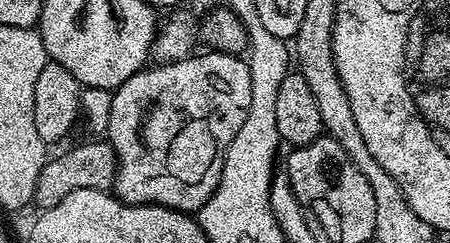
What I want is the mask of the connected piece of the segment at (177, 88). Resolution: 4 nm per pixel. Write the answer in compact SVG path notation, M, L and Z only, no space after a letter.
M210 49L207 55L191 54L184 59L176 59L173 62L159 62L159 67L143 66L128 81L124 81L118 87L115 87L111 99L111 115L108 117L108 123L105 134L108 136L108 142L118 158L118 171L114 175L113 194L117 195L124 203L158 203L161 207L171 207L177 211L187 213L196 213L212 197L214 190L220 185L220 177L224 169L224 152L228 144L232 141L235 133L235 120L226 119L226 87L222 84L222 59L223 52L217 49Z

